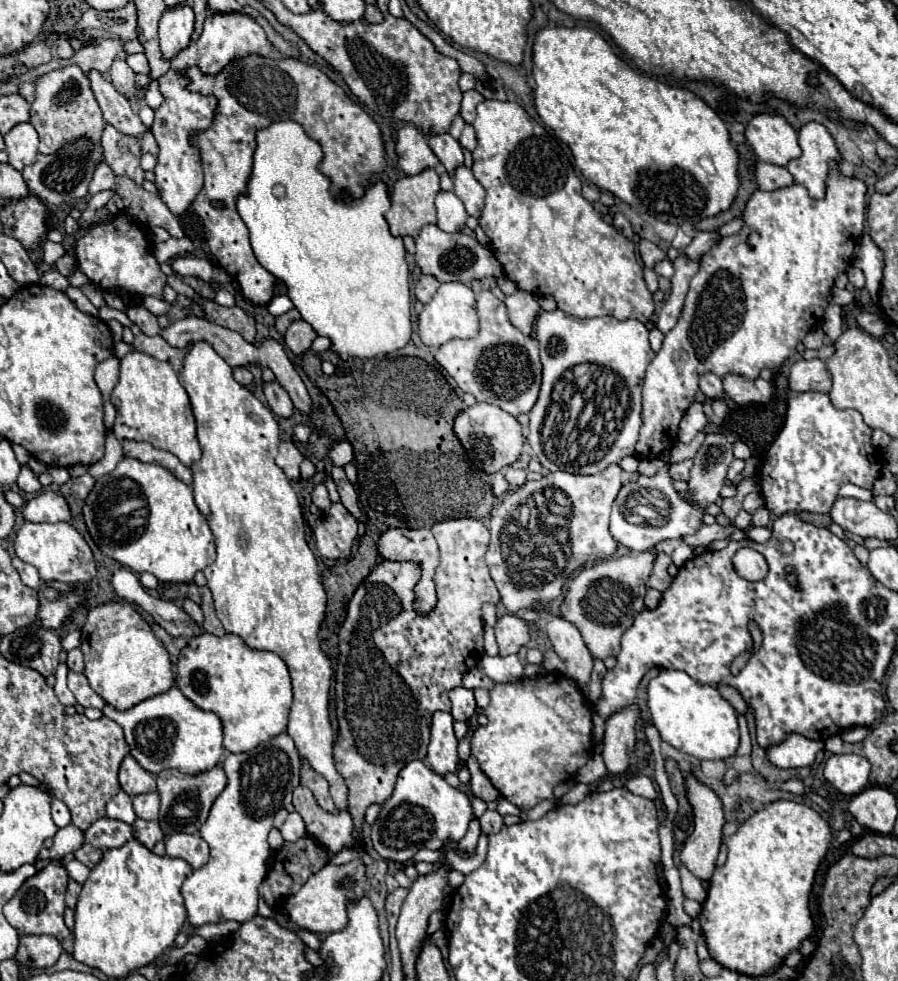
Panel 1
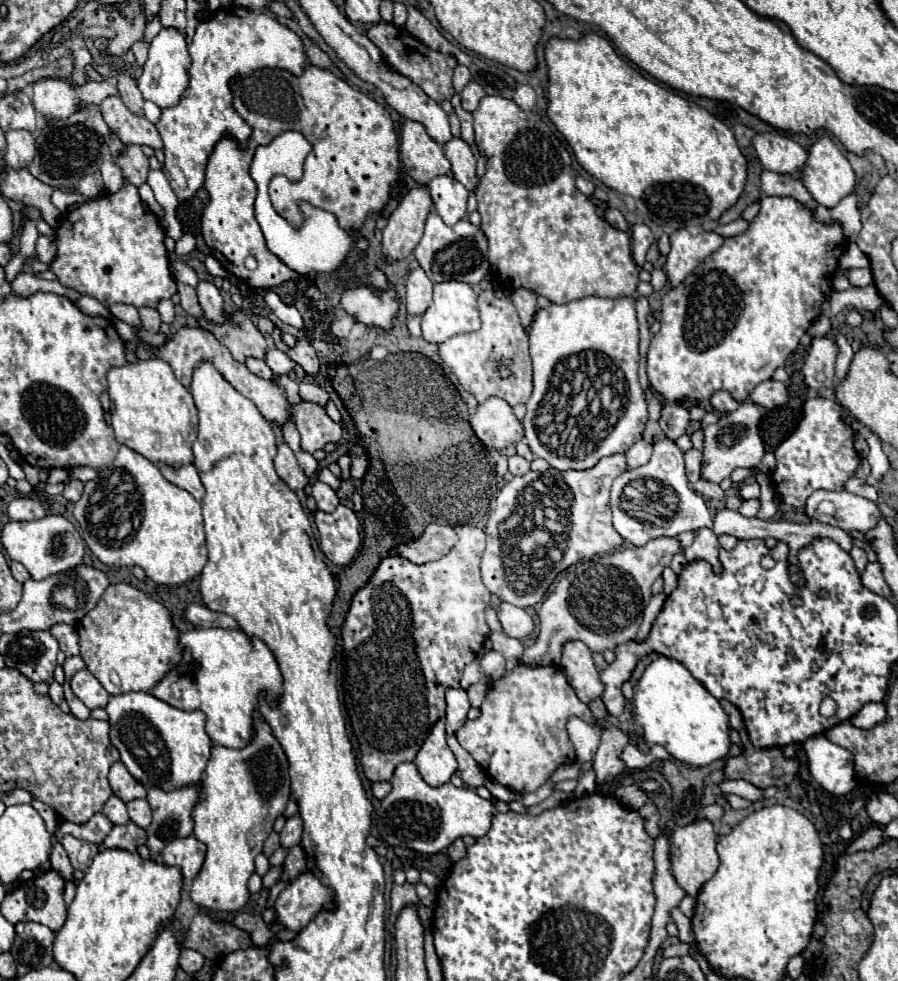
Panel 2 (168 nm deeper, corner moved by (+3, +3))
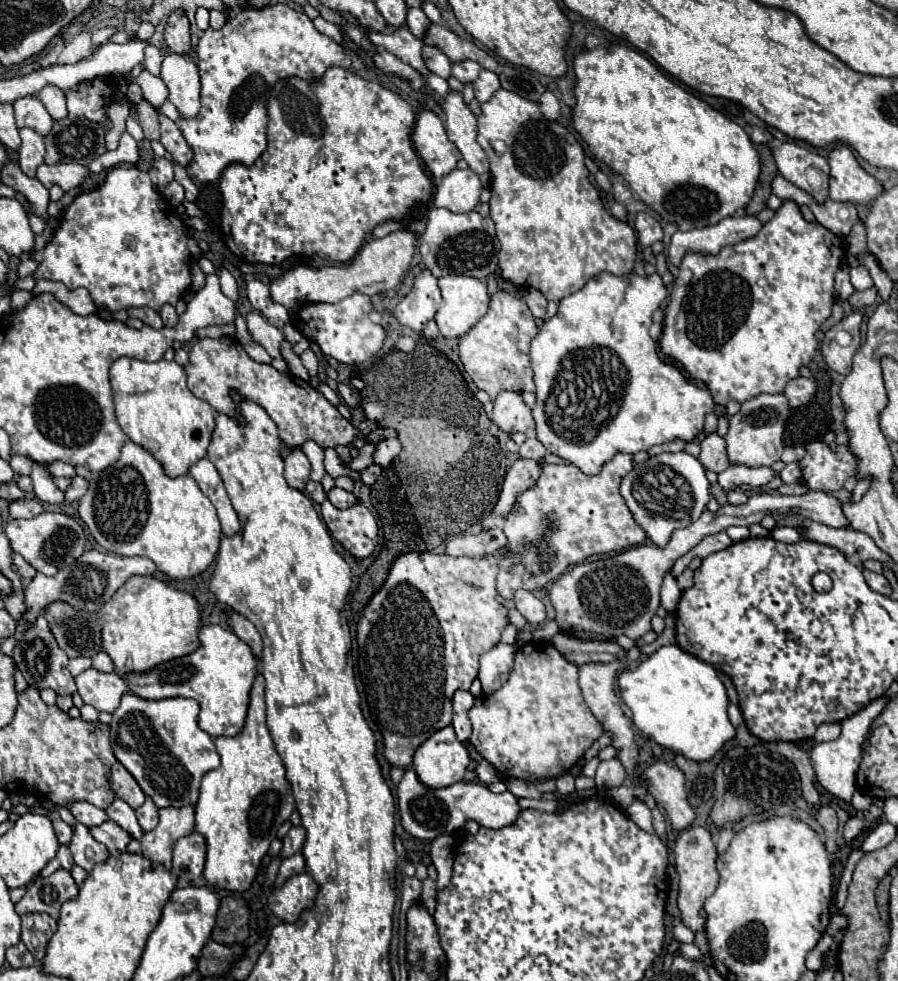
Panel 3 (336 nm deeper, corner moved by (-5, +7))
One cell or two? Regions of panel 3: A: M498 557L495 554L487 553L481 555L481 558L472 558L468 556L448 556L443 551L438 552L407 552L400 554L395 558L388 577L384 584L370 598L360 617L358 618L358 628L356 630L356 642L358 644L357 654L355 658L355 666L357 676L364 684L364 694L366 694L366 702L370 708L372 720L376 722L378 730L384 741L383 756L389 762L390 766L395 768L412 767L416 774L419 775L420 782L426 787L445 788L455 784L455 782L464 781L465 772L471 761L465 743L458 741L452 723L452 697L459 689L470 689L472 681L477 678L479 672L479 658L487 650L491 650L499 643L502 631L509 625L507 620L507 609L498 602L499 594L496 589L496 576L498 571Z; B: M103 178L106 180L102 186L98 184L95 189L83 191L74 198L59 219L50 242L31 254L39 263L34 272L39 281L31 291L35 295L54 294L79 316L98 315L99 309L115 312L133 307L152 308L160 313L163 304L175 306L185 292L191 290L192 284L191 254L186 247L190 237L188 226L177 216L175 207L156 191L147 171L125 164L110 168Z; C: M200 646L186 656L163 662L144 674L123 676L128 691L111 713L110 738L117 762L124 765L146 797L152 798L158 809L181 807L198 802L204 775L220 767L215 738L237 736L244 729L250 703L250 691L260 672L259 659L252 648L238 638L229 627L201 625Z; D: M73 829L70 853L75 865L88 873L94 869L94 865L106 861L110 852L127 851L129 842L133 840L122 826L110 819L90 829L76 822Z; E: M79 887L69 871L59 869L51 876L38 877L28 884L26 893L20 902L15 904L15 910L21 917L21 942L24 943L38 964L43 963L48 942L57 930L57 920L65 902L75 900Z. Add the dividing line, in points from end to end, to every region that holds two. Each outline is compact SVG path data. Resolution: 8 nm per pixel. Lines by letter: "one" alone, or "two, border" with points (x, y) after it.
A: two, border (450, 725), (448, 724), (432, 733), (415, 750), (411, 766)
B: two, border (39, 279), (58, 280), (68, 288), (84, 287), (99, 308)
C: two, border (128, 691), (147, 699), (177, 696), (193, 698), (199, 704), (198, 725), (214, 739)
D: two, border (90, 829), (89, 833), (110, 851)
E: two, border (21, 917), (29, 912), (44, 912), (56, 920)

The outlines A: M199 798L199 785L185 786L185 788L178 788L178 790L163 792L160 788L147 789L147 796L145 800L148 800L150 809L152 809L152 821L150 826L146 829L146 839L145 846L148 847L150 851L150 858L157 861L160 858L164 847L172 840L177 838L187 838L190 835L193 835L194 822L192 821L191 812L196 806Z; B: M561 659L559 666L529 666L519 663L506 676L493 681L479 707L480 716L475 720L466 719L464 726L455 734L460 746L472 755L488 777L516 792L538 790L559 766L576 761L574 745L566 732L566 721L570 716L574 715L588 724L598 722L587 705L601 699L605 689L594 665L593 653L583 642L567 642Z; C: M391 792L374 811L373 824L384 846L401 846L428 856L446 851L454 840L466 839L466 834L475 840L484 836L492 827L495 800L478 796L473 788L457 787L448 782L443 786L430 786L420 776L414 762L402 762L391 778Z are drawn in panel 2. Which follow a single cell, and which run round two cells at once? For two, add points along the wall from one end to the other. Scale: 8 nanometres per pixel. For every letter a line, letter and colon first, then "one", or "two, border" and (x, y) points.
A: one
B: two, border (560, 666), (567, 683), (575, 695), (586, 705)
C: one

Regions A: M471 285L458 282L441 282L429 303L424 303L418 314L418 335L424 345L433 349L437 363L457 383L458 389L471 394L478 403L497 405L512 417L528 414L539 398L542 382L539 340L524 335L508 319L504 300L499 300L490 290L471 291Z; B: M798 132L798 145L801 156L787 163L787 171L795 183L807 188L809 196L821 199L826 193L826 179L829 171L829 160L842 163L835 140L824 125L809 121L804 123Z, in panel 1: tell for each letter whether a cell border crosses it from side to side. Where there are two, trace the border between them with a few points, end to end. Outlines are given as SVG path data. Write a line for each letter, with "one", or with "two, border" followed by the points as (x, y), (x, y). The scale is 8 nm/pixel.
A: two, border (475, 292), (478, 333), (474, 337), (451, 338), (433, 349)
B: one

